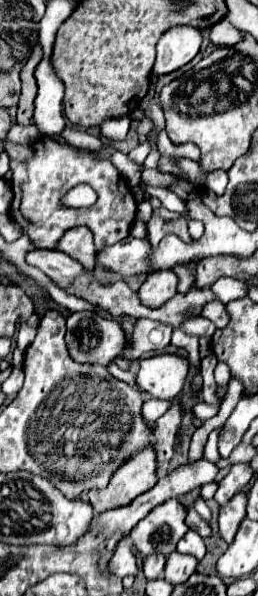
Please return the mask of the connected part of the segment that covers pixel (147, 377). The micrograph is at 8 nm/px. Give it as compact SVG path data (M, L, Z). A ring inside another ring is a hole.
M176 353L154 355L140 361L138 385L156 399L176 397L188 379L188 359Z

